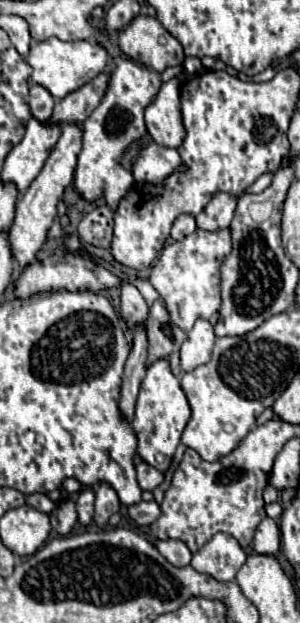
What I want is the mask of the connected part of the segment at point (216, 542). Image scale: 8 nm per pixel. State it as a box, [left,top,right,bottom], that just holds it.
[190,533,246,581]

